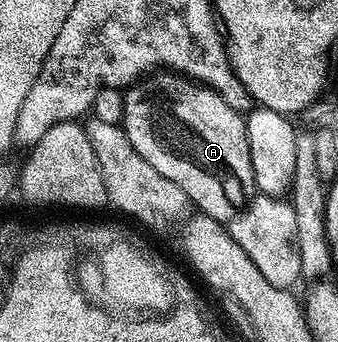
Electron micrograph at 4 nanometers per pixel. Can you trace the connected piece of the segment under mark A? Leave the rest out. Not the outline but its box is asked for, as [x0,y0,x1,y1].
[124,73,257,225]

